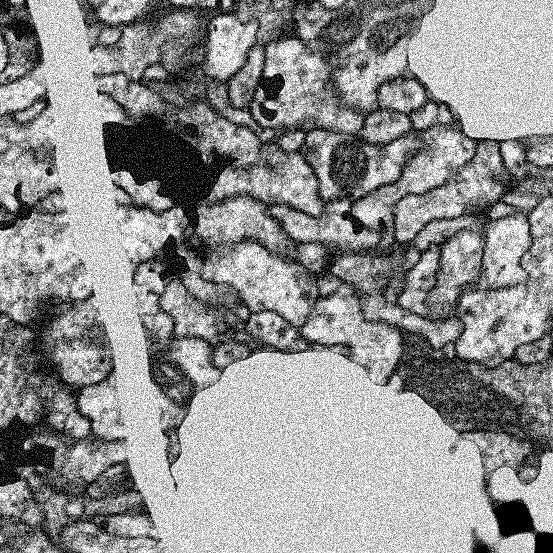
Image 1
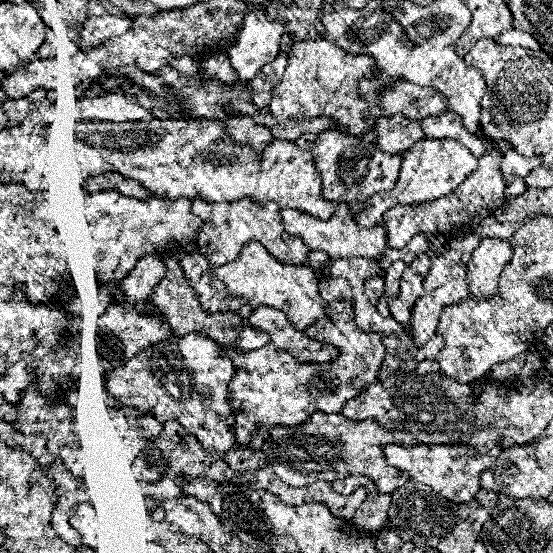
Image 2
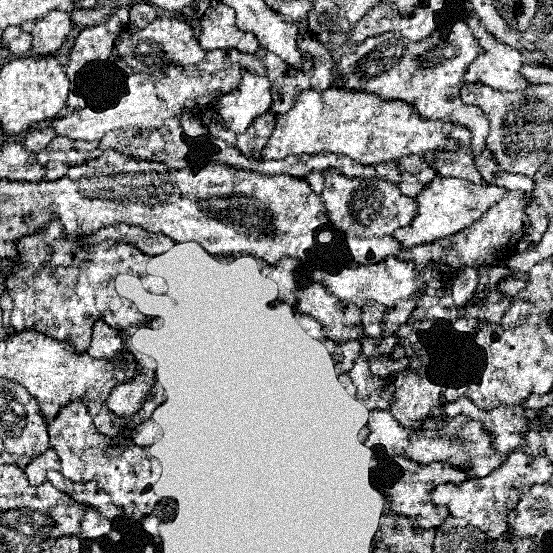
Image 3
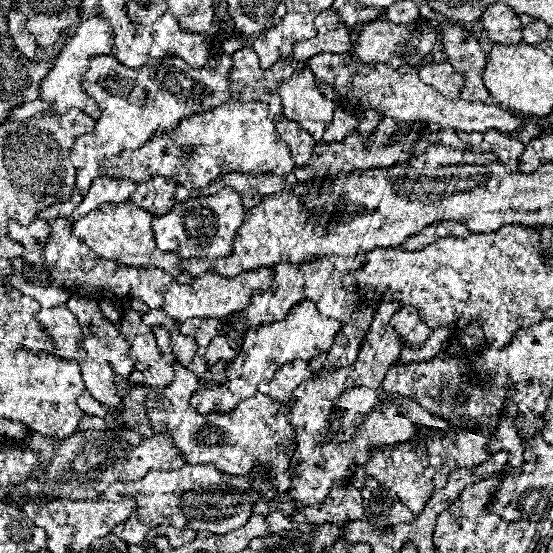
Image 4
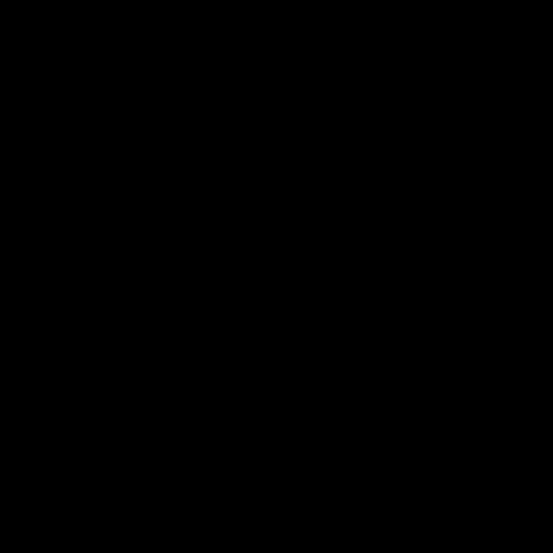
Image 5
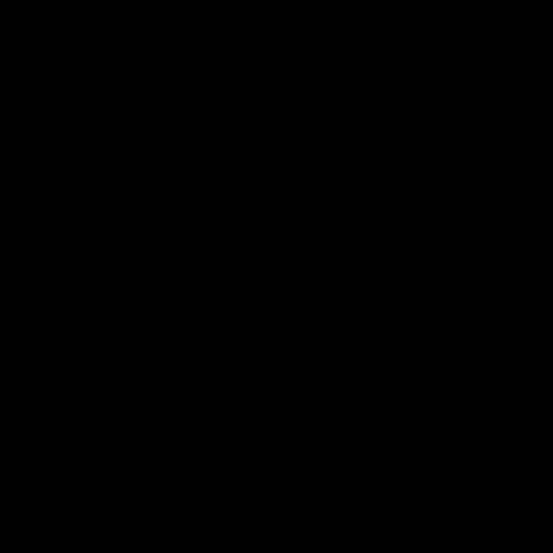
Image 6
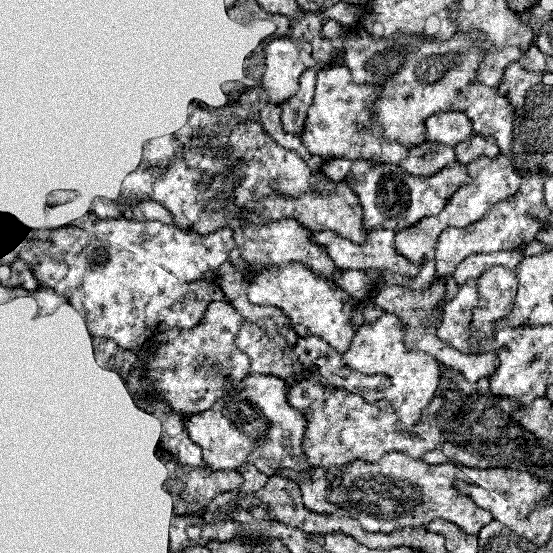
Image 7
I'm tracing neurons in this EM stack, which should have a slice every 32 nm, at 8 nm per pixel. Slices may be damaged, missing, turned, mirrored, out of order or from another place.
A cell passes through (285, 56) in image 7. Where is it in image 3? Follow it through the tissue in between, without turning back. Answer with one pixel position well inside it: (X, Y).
(250, 101)

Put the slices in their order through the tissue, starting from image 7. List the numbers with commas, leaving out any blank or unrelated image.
7, 1, 2, 4, 3

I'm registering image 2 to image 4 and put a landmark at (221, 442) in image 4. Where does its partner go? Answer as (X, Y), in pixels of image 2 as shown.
(305, 393)

